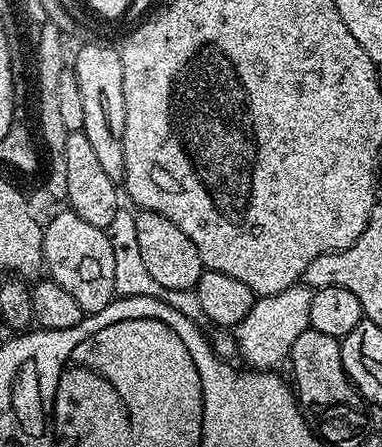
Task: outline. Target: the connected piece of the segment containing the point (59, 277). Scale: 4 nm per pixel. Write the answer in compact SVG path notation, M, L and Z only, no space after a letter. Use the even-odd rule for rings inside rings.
M57 211L49 218L43 225L43 265L48 276L75 298L82 314L103 311L116 294L115 256L106 230L91 227L71 211Z

